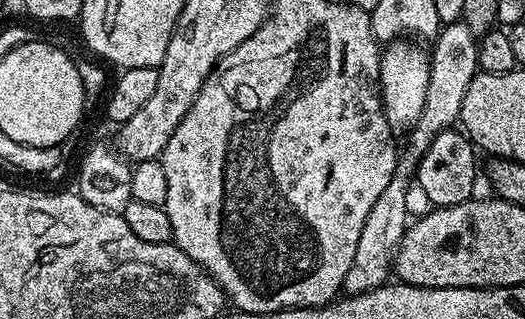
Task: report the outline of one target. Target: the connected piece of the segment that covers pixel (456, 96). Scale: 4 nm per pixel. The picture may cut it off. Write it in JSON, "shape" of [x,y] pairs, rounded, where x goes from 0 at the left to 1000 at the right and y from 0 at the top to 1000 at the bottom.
{"shape":[[[882,63],[851,72],[821,135],[823,157],[819,154],[815,185],[819,251],[811,263],[811,326],[804,326],[796,389],[775,411],[777,448],[771,458],[768,448],[760,473],[754,536],[743,577],[735,577],[728,614],[712,627],[712,652],[705,652],[705,677],[697,677],[697,702],[690,702],[690,740],[682,740],[682,781],[674,787],[674,828],[667,828],[667,853],[659,853],[659,878],[651,900],[657,925],[705,915],[741,881],[762,752],[781,705],[777,580],[787,580],[792,527],[804,489],[811,489],[811,464],[819,458],[827,426],[844,408],[863,404],[874,386],[880,313],[888,313],[888,276],[895,276],[895,251],[903,251],[910,226],[909,141],[909,110],[899,107],[895,88],[888,88]]]}

